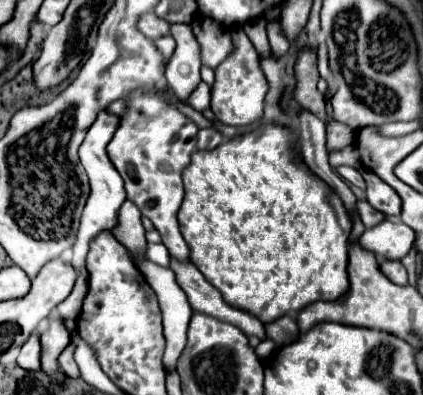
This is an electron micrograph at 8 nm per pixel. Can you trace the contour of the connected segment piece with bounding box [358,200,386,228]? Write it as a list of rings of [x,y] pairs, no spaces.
[[[366,200],[358,202],[358,212],[360,212],[360,220],[366,228],[372,228],[372,226],[376,226],[378,222],[382,222],[386,218],[386,216],[382,216],[382,212],[374,210]]]

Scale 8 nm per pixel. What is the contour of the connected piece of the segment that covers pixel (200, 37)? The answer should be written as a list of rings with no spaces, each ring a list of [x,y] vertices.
[[[196,18],[194,34],[202,48],[202,64],[210,68],[216,68],[232,50],[230,32],[210,18]]]

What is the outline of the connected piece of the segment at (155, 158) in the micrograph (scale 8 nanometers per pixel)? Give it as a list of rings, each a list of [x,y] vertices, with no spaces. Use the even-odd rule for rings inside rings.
[[[138,88],[128,94],[128,112],[122,114],[120,128],[108,144],[108,156],[124,180],[126,198],[154,224],[170,256],[180,262],[190,260],[190,248],[182,238],[176,220],[176,212],[184,198],[180,174],[188,166],[190,154],[196,148],[196,134],[198,126],[192,120],[148,88]]]

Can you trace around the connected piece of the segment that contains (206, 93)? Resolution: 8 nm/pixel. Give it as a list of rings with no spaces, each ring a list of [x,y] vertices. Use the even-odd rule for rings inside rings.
[[[200,82],[198,86],[196,86],[196,90],[188,96],[190,100],[190,106],[192,108],[196,108],[198,112],[202,112],[204,108],[208,108],[208,104],[210,104],[210,86],[206,84],[206,82]]]

